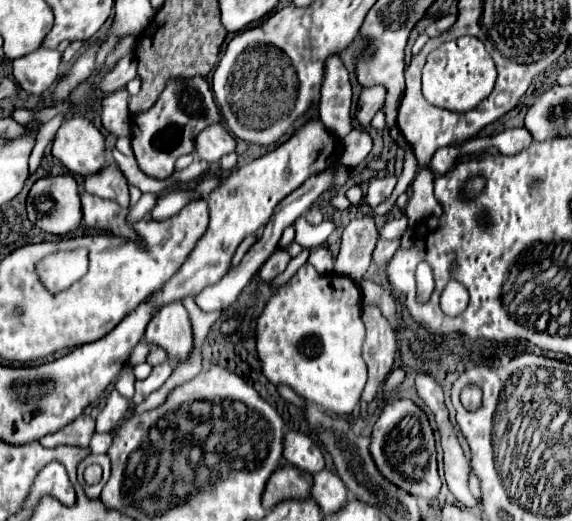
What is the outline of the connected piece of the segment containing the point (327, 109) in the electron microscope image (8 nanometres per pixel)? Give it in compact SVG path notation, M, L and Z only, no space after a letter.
M332 55L326 61L322 99L318 105L320 121L324 123L324 127L330 133L344 137L348 129L354 129L352 117L350 117L350 107L352 107L350 75L348 75L346 67L342 65L340 57Z

